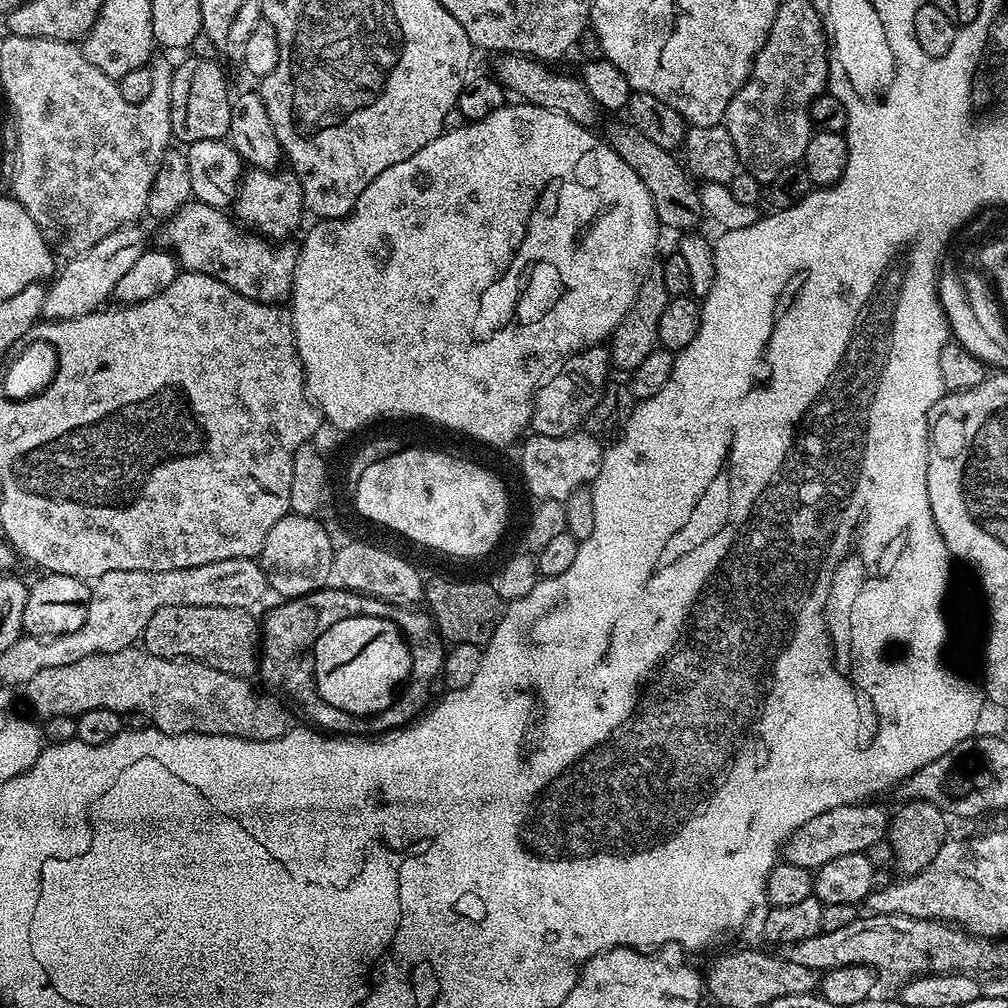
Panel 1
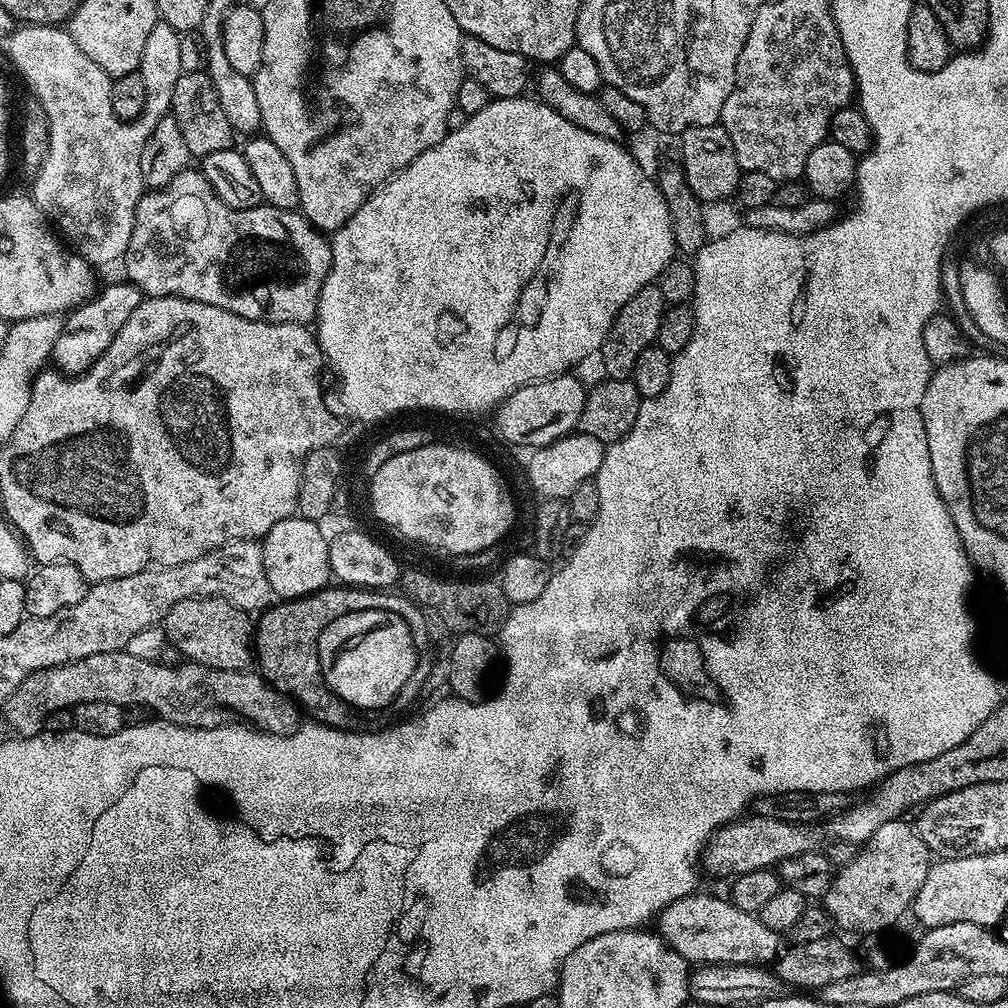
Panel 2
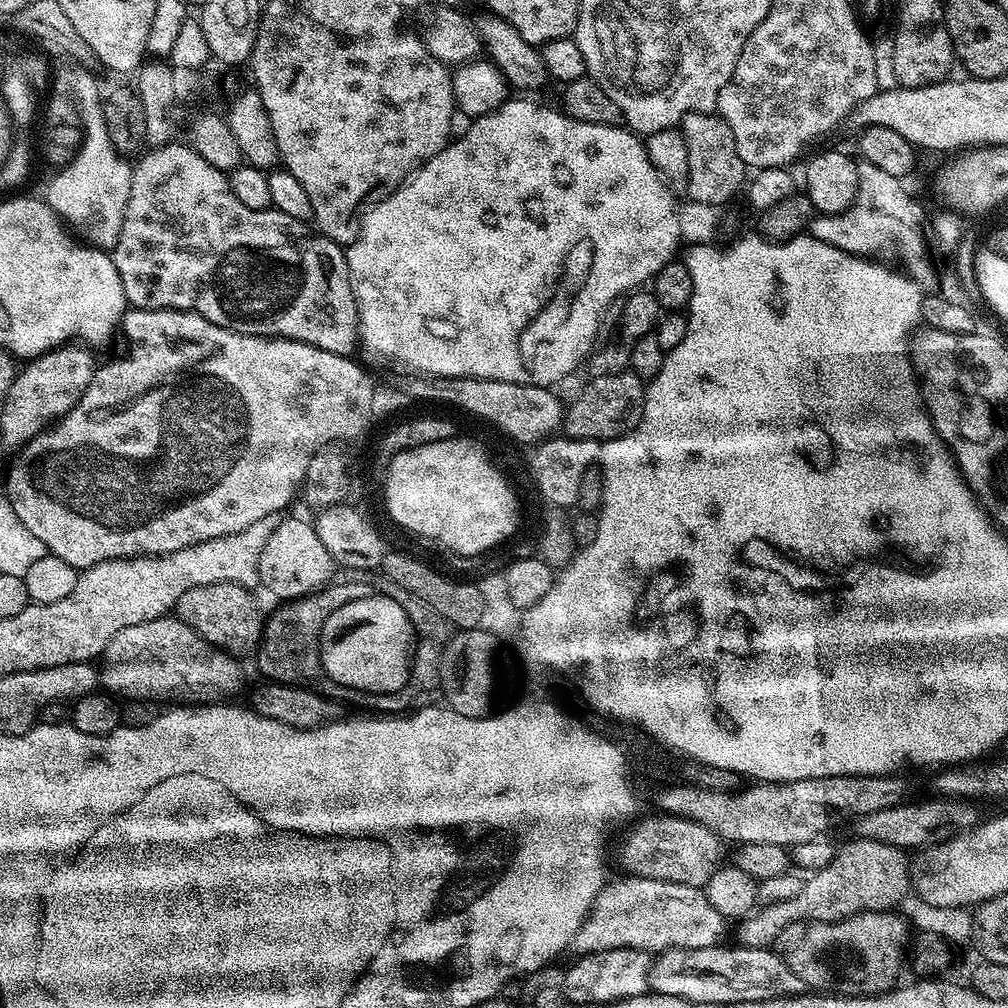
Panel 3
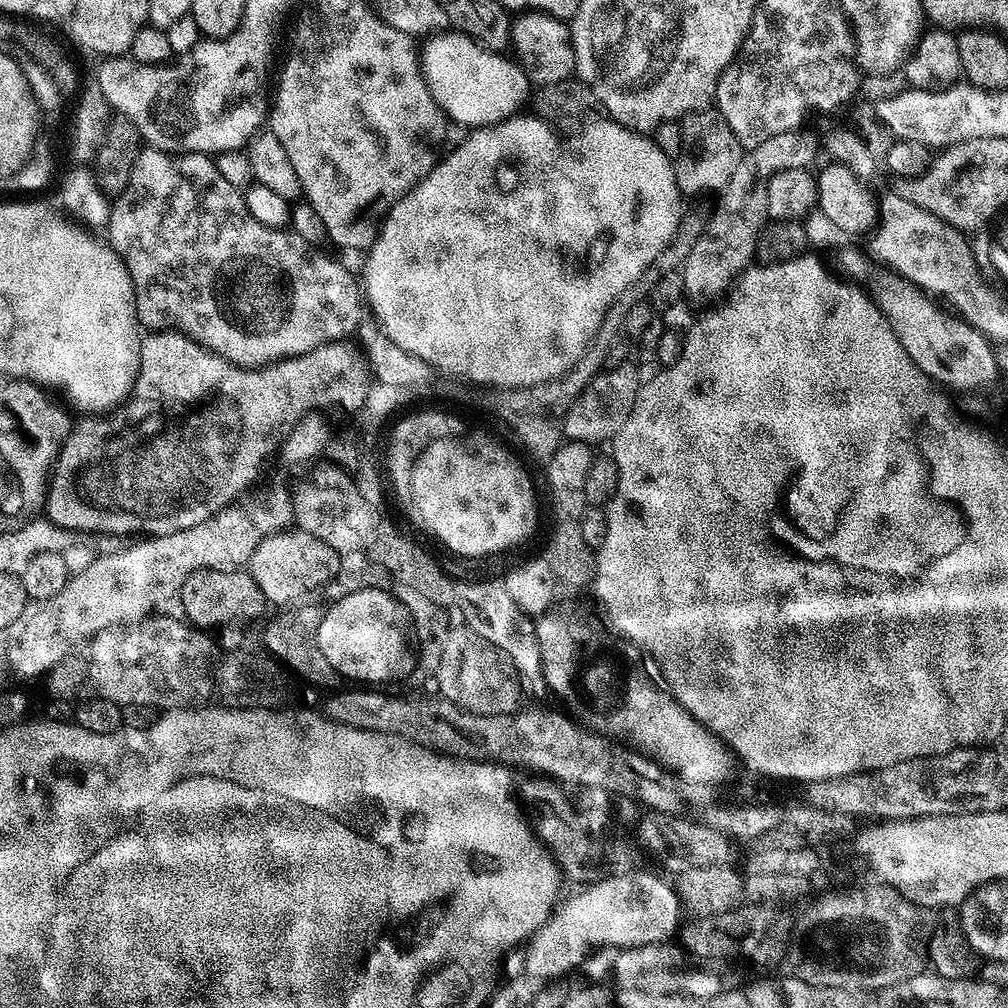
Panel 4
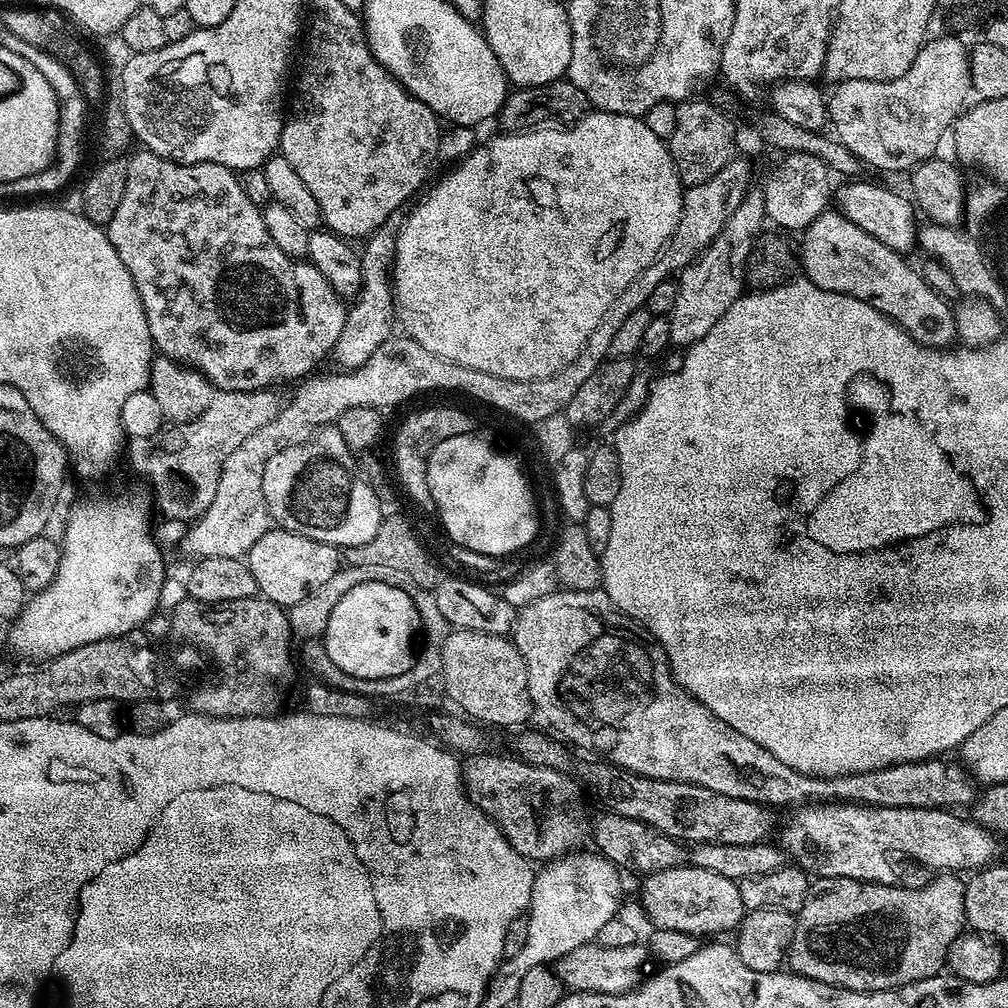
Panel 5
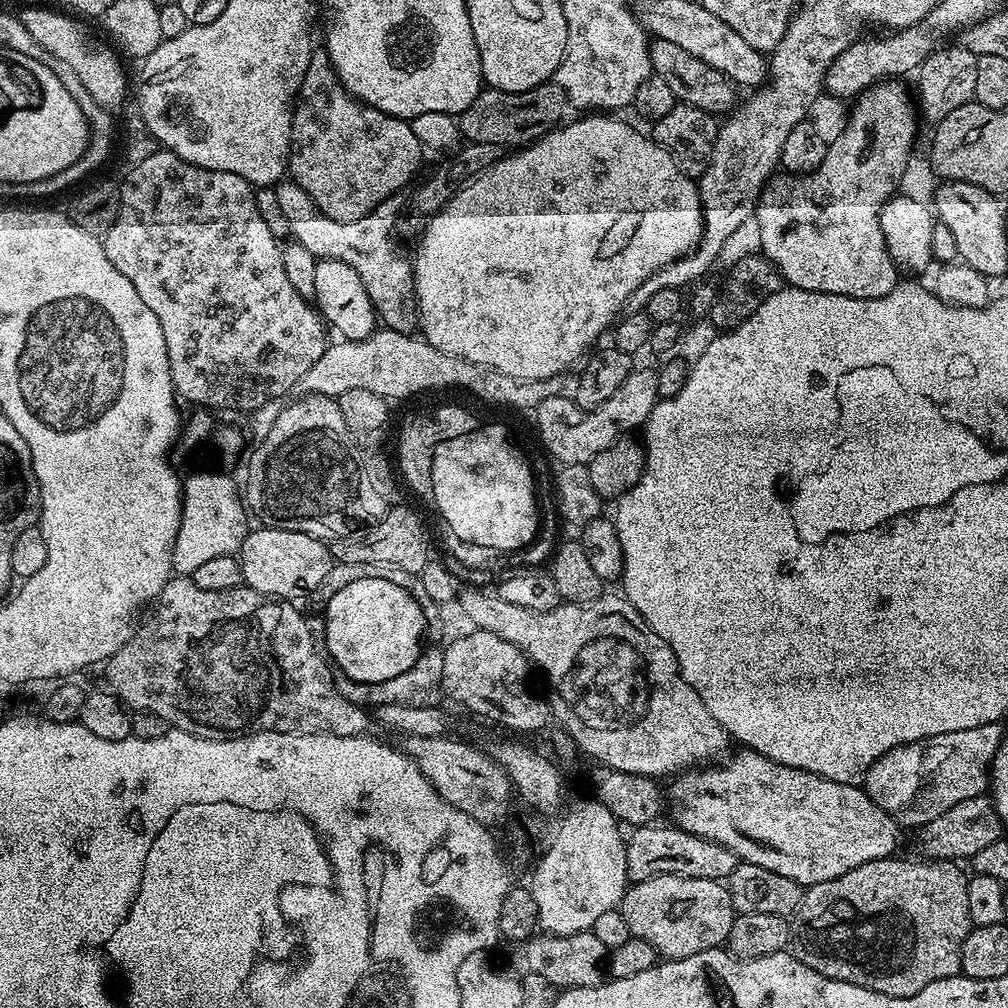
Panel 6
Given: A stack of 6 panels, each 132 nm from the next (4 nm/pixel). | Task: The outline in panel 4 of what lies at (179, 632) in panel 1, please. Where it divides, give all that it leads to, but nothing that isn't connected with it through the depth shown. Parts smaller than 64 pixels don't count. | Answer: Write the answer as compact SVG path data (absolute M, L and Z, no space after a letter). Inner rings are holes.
M200 570L190 574L180 591L179 604L183 619L193 628L201 630L228 628L231 624L248 624L251 620L258 619L264 608L266 609L262 590L258 590L258 582L254 582L251 571L248 570Z

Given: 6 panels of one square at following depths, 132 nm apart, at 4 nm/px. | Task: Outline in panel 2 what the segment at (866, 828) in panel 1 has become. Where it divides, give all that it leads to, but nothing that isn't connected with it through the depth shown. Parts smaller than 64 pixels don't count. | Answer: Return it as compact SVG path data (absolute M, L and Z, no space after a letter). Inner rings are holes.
M752 814L750 818L740 818L724 825L714 832L709 839L708 845L702 854L702 866L716 876L728 876L735 878L744 873L753 873L754 870L771 869L778 866L786 858L797 857L798 854L813 851L819 844L816 828L810 824L798 824L786 822L774 817L766 817L759 814Z

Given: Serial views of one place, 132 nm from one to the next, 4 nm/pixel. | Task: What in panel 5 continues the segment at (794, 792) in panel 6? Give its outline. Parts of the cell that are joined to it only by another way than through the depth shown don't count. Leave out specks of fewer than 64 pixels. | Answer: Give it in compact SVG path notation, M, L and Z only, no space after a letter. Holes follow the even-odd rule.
M809 804L797 807L789 816L779 843L799 867L816 878L854 878L866 884L921 888L937 874L968 874L997 859L997 837L974 819L963 820L952 810Z

